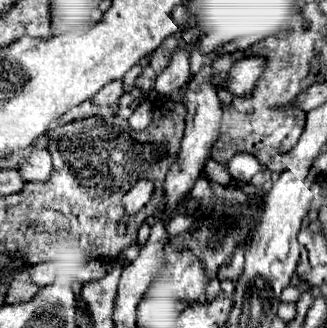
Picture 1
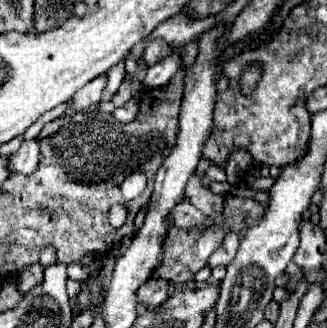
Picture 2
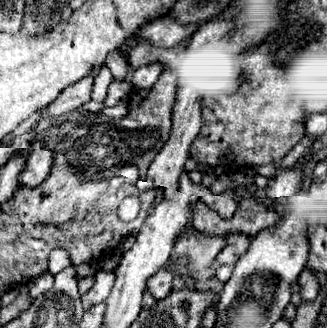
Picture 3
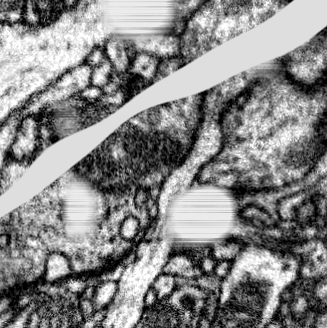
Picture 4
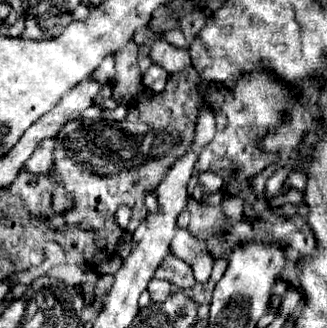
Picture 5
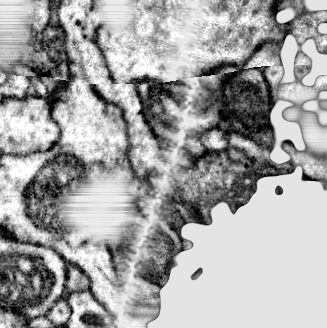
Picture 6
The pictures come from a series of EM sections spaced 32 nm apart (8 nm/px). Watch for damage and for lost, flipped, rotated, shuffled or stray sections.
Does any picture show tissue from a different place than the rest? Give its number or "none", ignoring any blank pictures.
6

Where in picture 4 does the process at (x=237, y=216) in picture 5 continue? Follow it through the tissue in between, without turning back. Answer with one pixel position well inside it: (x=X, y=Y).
(x=254, y=212)

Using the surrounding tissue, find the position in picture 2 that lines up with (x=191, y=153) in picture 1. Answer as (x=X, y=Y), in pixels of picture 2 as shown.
(x=183, y=146)

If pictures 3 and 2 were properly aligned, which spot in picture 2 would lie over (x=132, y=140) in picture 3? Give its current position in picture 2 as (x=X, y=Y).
(x=138, y=146)

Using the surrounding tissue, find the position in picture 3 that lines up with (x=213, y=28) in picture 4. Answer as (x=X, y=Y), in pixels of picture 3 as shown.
(x=220, y=43)

